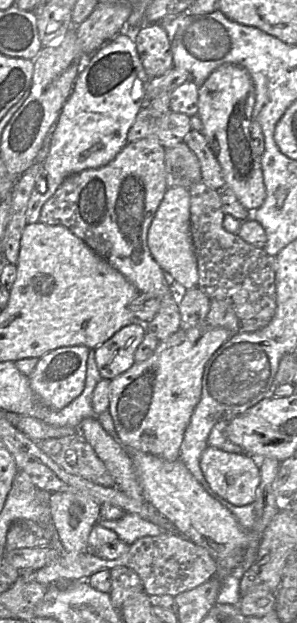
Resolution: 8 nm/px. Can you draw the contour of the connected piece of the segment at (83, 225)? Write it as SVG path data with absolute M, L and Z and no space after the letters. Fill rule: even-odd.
M154 136L127 142L108 164L99 168L85 169L65 178L53 196L44 203L39 217L42 223L68 228L130 281L140 295L151 296L161 301L156 316L150 322L142 323L145 324L146 332L153 334L159 342L176 333L181 327L178 297L167 284L164 271L154 260L147 244L149 227L167 190L164 157L165 147Z

